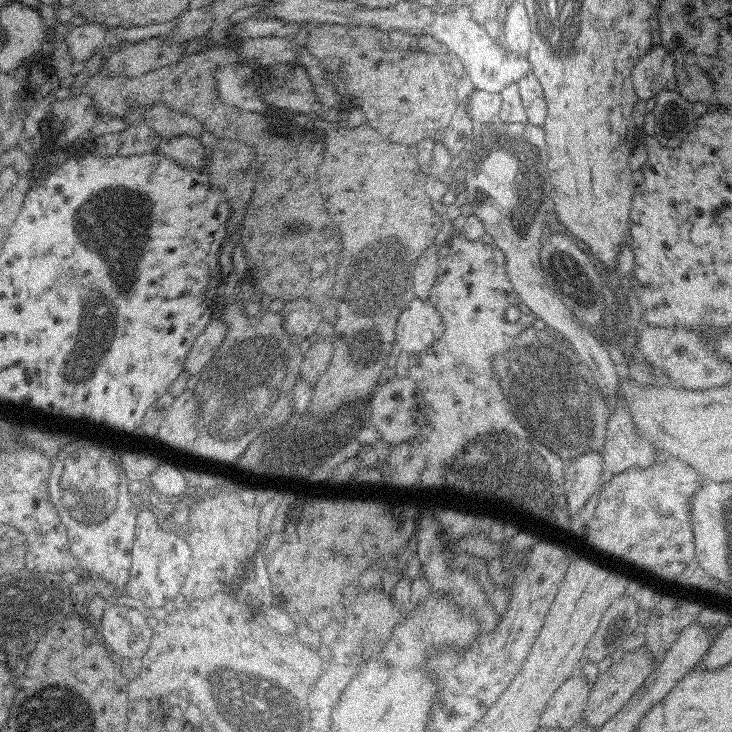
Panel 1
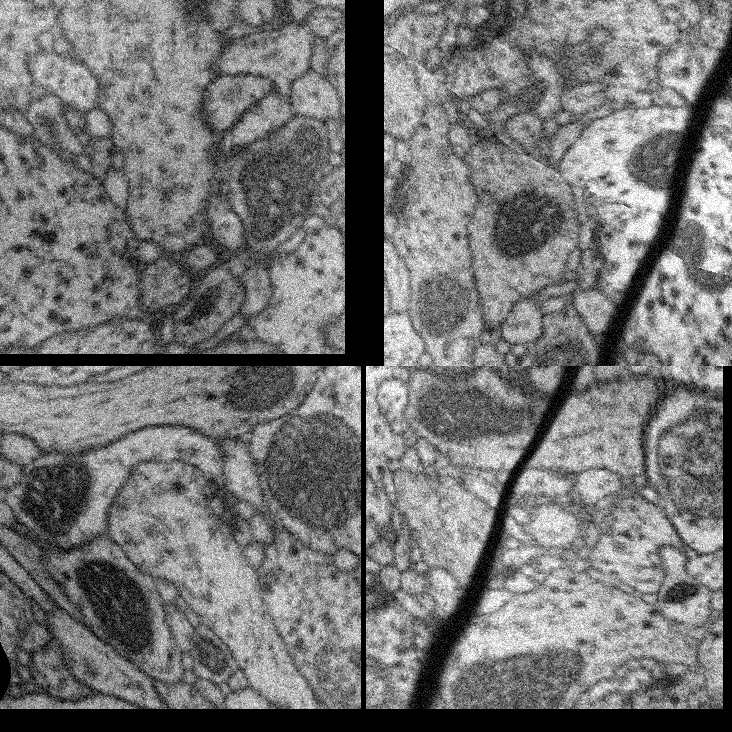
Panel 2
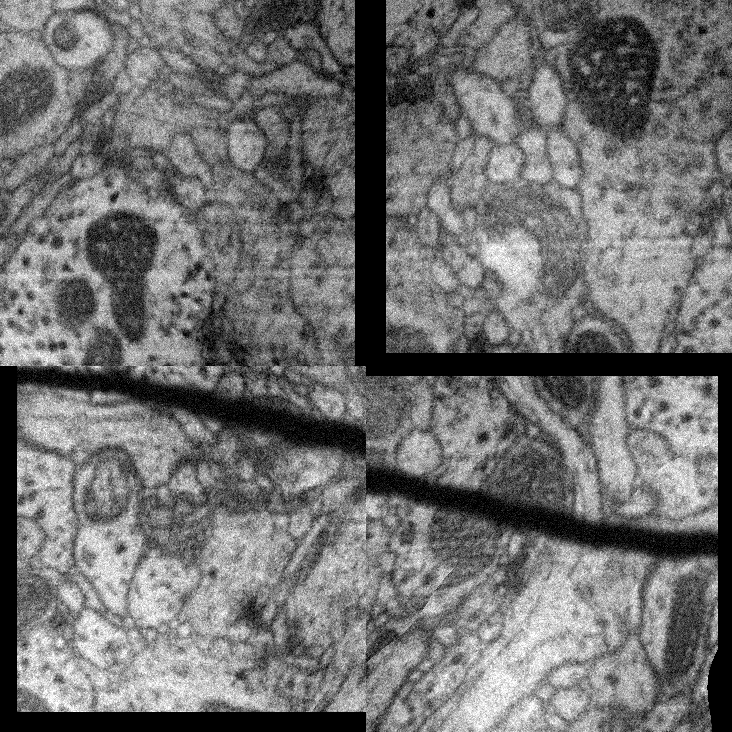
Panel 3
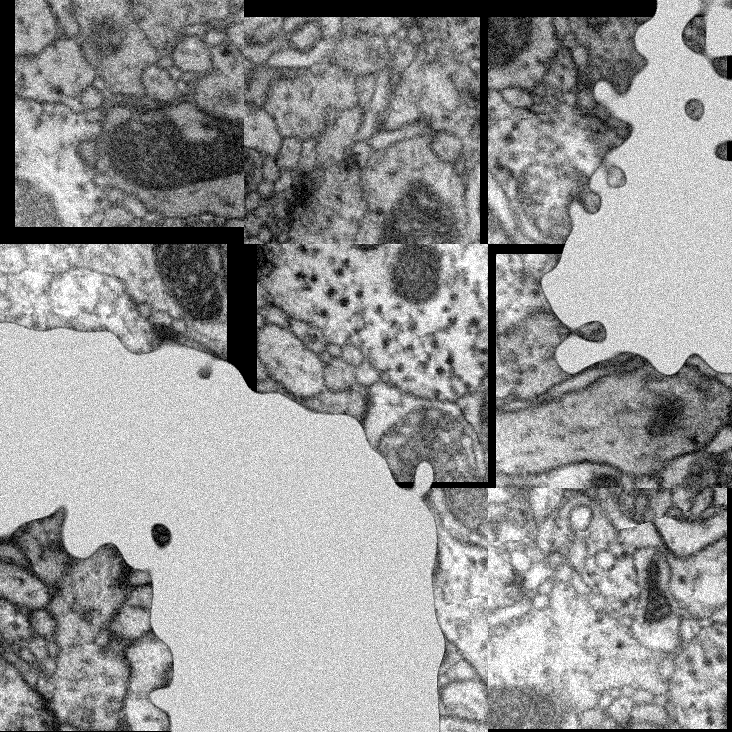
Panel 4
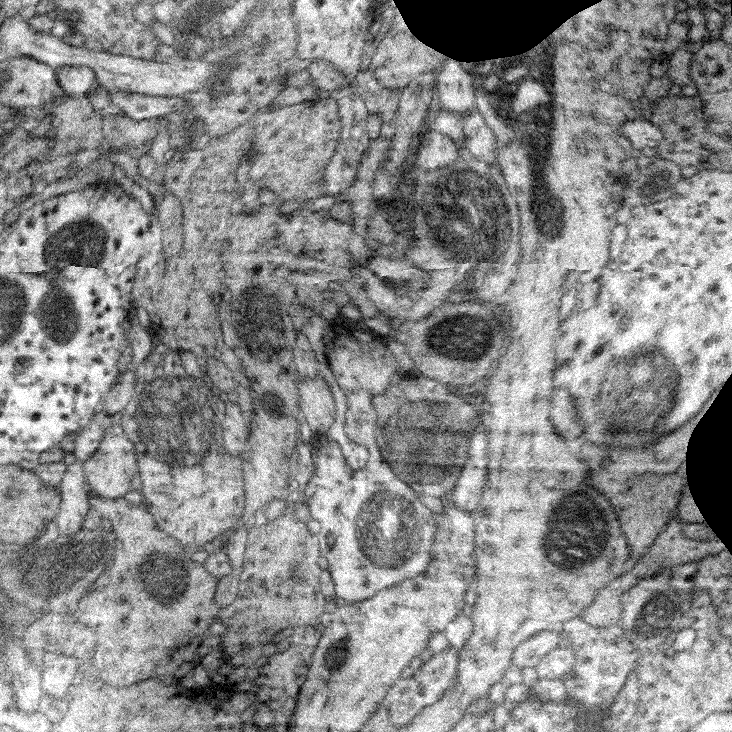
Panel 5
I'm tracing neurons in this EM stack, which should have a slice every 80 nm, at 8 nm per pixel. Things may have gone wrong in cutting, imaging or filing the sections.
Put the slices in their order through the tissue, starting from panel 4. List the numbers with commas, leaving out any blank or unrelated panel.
4, 2, 1, 3, 5

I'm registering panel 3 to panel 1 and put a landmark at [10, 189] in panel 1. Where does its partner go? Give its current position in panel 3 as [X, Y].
[43, 187]

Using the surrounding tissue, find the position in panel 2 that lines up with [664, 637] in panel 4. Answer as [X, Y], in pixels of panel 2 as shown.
[687, 612]

